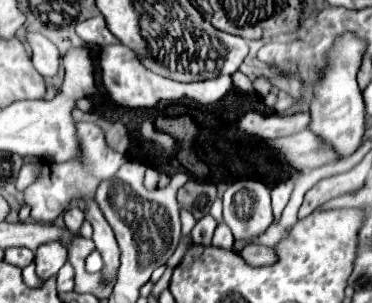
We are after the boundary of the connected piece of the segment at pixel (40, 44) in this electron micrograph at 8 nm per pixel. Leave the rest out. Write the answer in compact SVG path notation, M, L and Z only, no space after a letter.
M26 34L26 42L32 46L36 70L46 78L54 78L60 70L60 52L56 46L42 34Z

